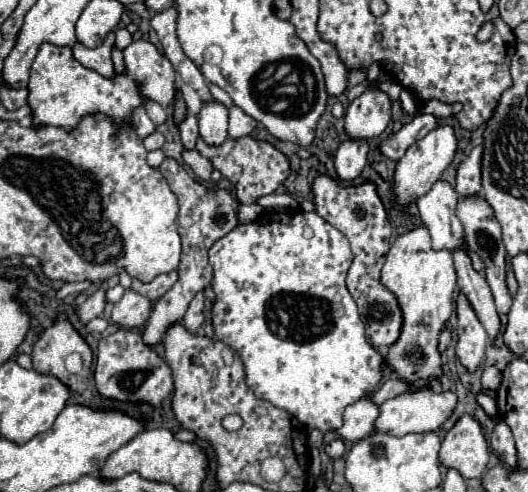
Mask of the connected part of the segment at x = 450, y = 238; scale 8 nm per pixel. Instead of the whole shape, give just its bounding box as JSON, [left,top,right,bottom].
[415,180,463,250]

